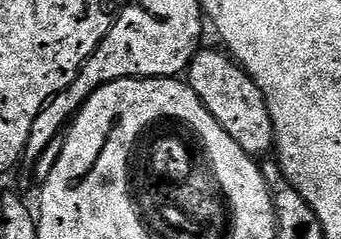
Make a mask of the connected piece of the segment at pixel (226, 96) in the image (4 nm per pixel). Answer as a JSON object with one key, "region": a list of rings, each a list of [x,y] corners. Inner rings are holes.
{"region":[[[199,50],[184,72],[185,82],[190,84],[192,93],[200,97],[204,109],[216,117],[220,129],[224,129],[244,153],[251,157],[269,156],[274,146],[274,122],[270,120],[266,98],[243,67],[239,67],[225,50],[217,50]]]}

